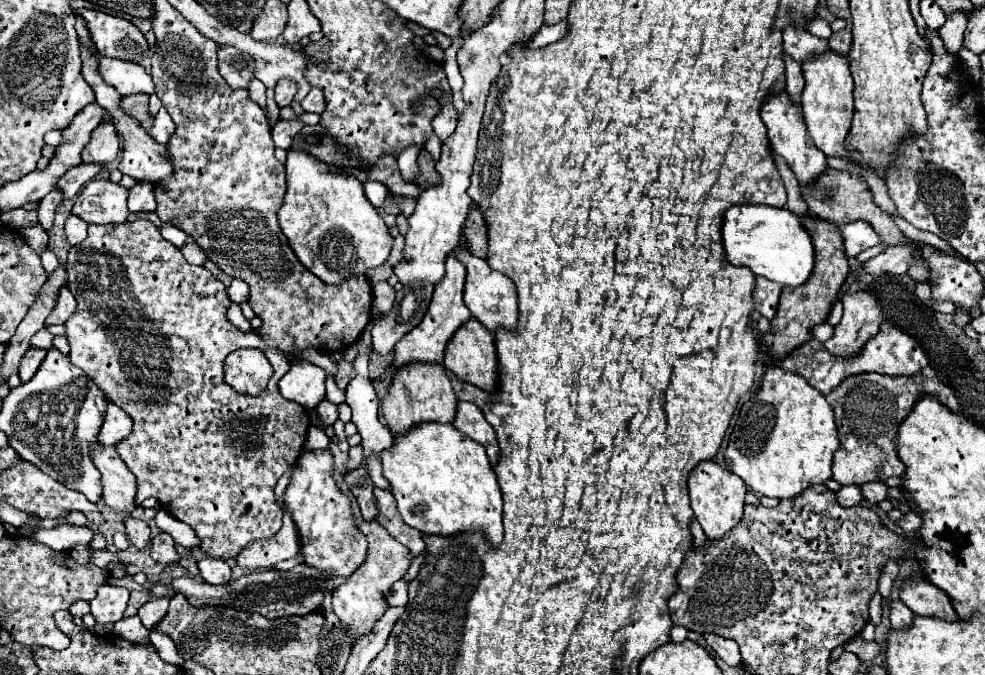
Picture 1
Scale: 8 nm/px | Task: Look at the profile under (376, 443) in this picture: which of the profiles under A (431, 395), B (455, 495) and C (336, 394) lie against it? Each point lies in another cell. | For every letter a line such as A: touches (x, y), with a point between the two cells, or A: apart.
A: touches (389, 430)
B: touches (387, 448)
C: touches (345, 395)

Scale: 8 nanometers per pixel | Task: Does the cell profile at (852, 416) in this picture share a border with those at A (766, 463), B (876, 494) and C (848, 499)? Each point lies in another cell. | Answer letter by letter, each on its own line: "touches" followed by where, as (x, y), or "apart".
A: touches (837, 433)
B: touches (869, 481)
C: touches (851, 485)

